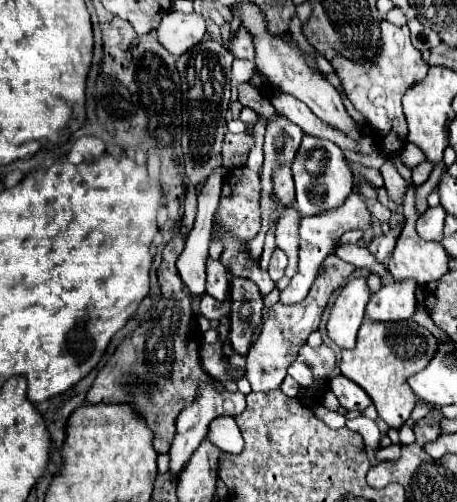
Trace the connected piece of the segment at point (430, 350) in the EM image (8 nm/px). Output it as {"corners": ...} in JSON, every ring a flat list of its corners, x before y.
{"corners":[[364,318,358,330,356,348,342,350,340,370,372,398,378,416,390,428,400,428,410,418,410,412,416,404,416,394,410,390,406,378,428,366,430,358,436,354,436,346,438,344,432,332,422,328,414,320,374,322]]}

